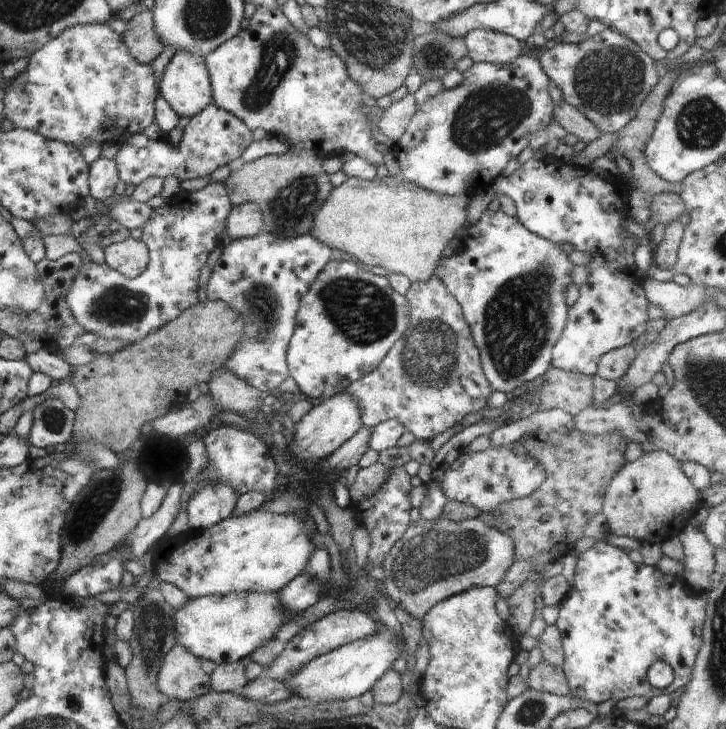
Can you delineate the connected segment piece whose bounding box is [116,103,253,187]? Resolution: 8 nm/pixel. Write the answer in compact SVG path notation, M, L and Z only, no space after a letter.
M211 103L207 108L202 110L201 114L194 116L190 120L190 124L184 129L184 136L181 138L179 146L174 148L172 144L160 139L147 138L143 133L135 133L127 139L126 143L122 143L122 147L117 155L117 172L120 180L125 185L132 184L138 187L149 177L161 177L166 179L169 175L180 178L181 181L195 179L202 176L208 176L221 166L228 165L233 160L239 158L242 153L252 144L253 132L250 131L234 114L226 112L226 110L217 108Z

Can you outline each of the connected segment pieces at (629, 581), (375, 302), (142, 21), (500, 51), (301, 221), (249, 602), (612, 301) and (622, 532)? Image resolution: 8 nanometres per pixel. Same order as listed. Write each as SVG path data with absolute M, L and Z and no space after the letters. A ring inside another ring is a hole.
M604 540L596 542L592 548L586 550L586 552L579 557L575 567L575 576L569 598L560 607L558 620L556 620L555 624L556 628L558 628L558 632L560 632L565 659L561 670L564 672L566 681L568 682L570 695L592 702L594 705L599 705L607 700L614 700L617 702L621 699L633 696L644 696L650 700L653 697L658 697L662 694L670 695L672 692L678 689L680 690L680 688L690 681L695 657L701 646L701 629L703 628L703 622L705 620L706 606L706 594L698 594L697 592L694 592L694 590L690 589L688 584L686 584L681 577L668 576L668 574L663 574L657 567L647 566L643 563L634 564L626 551L611 546ZM657 661L665 662L674 671L674 681L669 687L664 689L652 687L647 680L649 667Z
M332 257L299 302L294 331L287 349L287 368L289 376L306 398L328 399L346 391L352 382L378 367L394 342L404 335L409 326L410 306L405 296L392 289L388 276L377 276L361 267L356 260Z
M151 10L136 13L126 24L122 38L135 62L151 64L163 52L164 46L153 30Z
M477 29L462 40L467 56L474 63L485 61L499 66L508 65L518 58L522 51L521 41L505 33Z
M293 149L283 155L264 156L232 171L223 184L233 207L255 202L264 226L272 228L278 238L294 239L311 234L314 218L333 190L329 175L322 167L322 159L308 151Z
M237 593L227 596L190 597L176 610L175 640L198 659L223 663L246 661L262 645L267 644L282 624L296 615L286 613L278 603L277 593Z
M534 157L520 164L510 176L500 174L491 185L497 193L505 194L516 205L520 223L539 238L556 245L572 244L580 252L590 256L590 276L580 290L574 306L568 307L566 323L551 353L551 367L562 371L575 371L586 375L596 374L598 360L608 352L629 345L638 345L649 330L644 278L635 266L633 253L638 244L633 236L626 236L625 221L630 218L628 195L630 187L620 176L603 177L594 168L570 166L556 158L535 160Z
M658 450L642 454L634 462L626 462L625 466L615 473L606 488L600 513L606 517L608 531L612 534L634 538L641 543L661 544L667 539L677 537L690 524L702 505L702 494L686 478L681 463L668 452Z

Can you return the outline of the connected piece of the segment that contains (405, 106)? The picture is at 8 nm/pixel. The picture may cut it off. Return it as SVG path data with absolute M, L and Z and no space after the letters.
M407 93L402 99L393 101L380 118L378 130L384 136L394 141L394 145L400 141L402 134L406 131L409 121L416 111L415 96Z

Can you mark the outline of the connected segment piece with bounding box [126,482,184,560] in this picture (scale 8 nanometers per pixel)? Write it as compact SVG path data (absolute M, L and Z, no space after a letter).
M184 482L170 486L162 507L154 517L143 518L127 537L126 543L130 545L130 552L132 552L131 559L128 560L142 559L151 546L158 544L167 535L181 508L183 484Z

